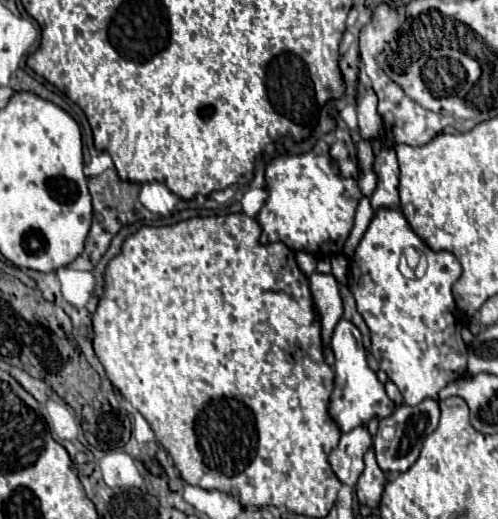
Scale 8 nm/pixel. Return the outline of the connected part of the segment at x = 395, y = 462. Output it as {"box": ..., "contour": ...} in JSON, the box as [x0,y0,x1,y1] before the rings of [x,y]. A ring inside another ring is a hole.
{"box":[374,400,440,472],"contour":[[[424,400],[418,406],[398,406],[392,416],[380,420],[380,428],[382,426],[392,426],[396,430],[396,436],[392,440],[384,440],[382,434],[376,434],[376,438],[374,438],[374,450],[376,450],[378,466],[384,472],[404,472],[404,470],[408,470],[416,462],[416,458],[418,458],[424,438],[436,430],[438,418],[440,418],[438,402]]]}

